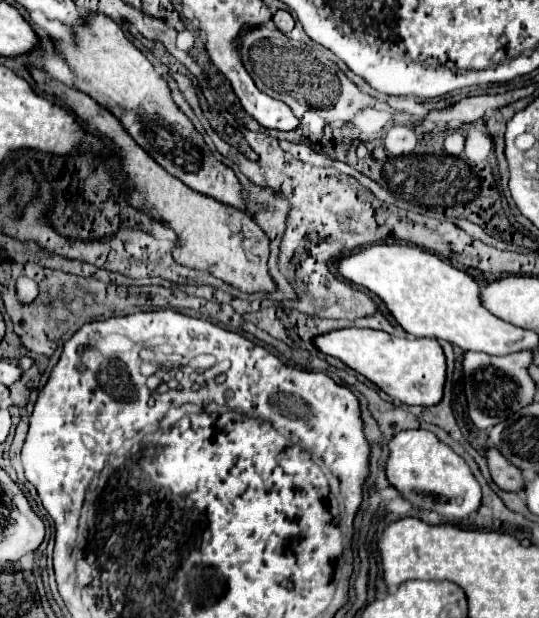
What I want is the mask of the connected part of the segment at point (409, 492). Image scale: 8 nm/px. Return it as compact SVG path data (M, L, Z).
M404 430L390 440L386 476L404 500L450 520L464 520L482 506L482 490L468 464L428 430Z

